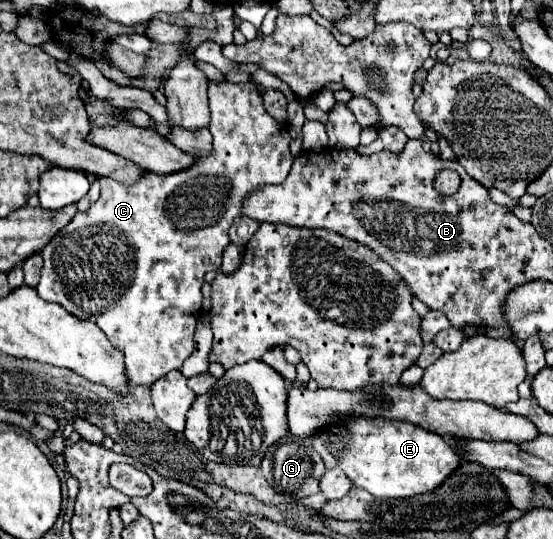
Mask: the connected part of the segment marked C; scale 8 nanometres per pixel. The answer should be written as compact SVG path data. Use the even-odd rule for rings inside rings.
M210 82L208 84L208 98L210 98L210 112L212 112L212 122L208 126L208 130L214 136L214 150L208 158L200 160L200 166L194 166L192 170L186 170L186 174L168 174L168 176L158 176L158 174L144 174L144 178L136 184L124 184L120 186L118 182L112 182L110 178L100 178L102 180L102 190L100 190L100 198L86 210L86 212L78 212L72 222L68 226L64 226L48 244L46 248L40 252L44 258L44 266L42 266L42 274L40 274L40 282L38 282L38 294L48 300L48 302L58 302L66 312L74 314L76 318L82 320L90 320L94 322L112 342L112 346L116 346L118 350L124 352L126 356L126 370L130 376L132 384L140 384L140 386L152 386L156 380L160 380L162 376L166 376L170 370L180 370L184 360L194 352L194 330L196 330L196 320L202 308L202 284L204 284L204 274L208 270L218 270L222 264L222 252L224 248L230 244L228 238L228 228L232 224L234 218L240 216L240 202L244 200L246 194L250 194L254 188L258 188L260 184L276 184L276 178L286 178L292 166L292 154L290 154L290 134L286 130L284 124L274 122L274 118L264 110L262 104L262 96L256 88L256 84L246 82L246 84L230 84L230 82ZM94 228L96 232L100 232L104 238L104 232L110 232L110 236L106 234L106 238L120 238L122 240L96 240L94 238Z

